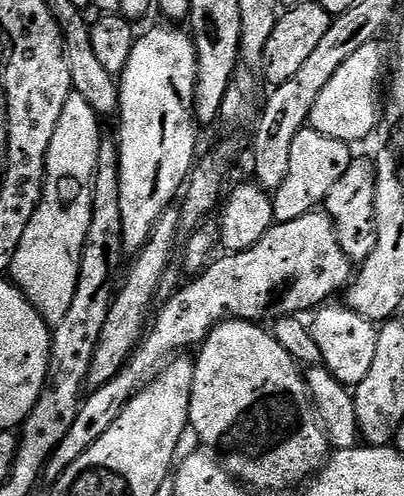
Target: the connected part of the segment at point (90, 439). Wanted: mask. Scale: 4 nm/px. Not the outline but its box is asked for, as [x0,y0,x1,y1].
[46,209,352,476]

